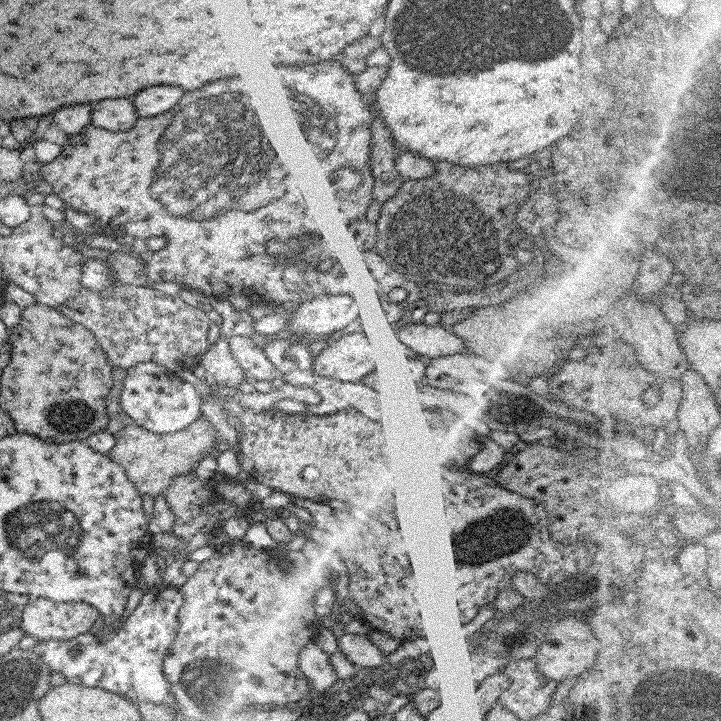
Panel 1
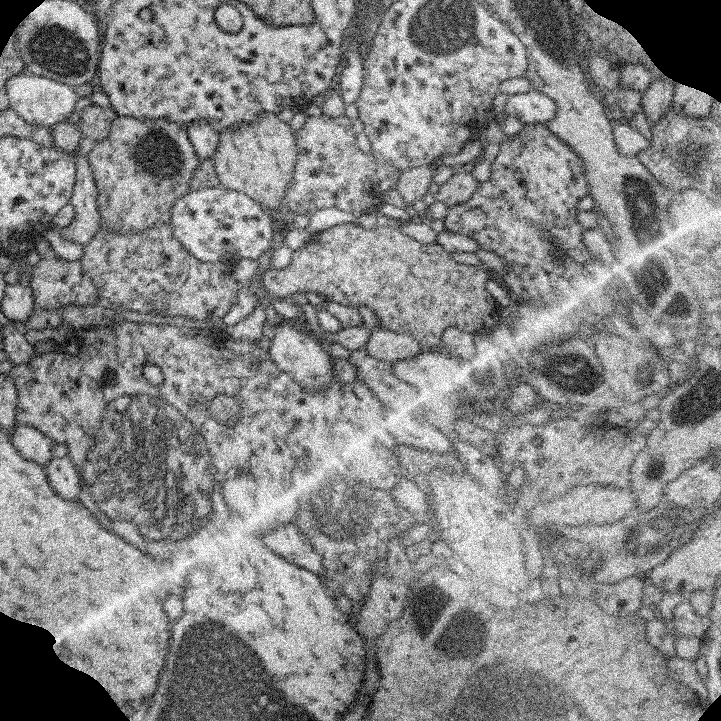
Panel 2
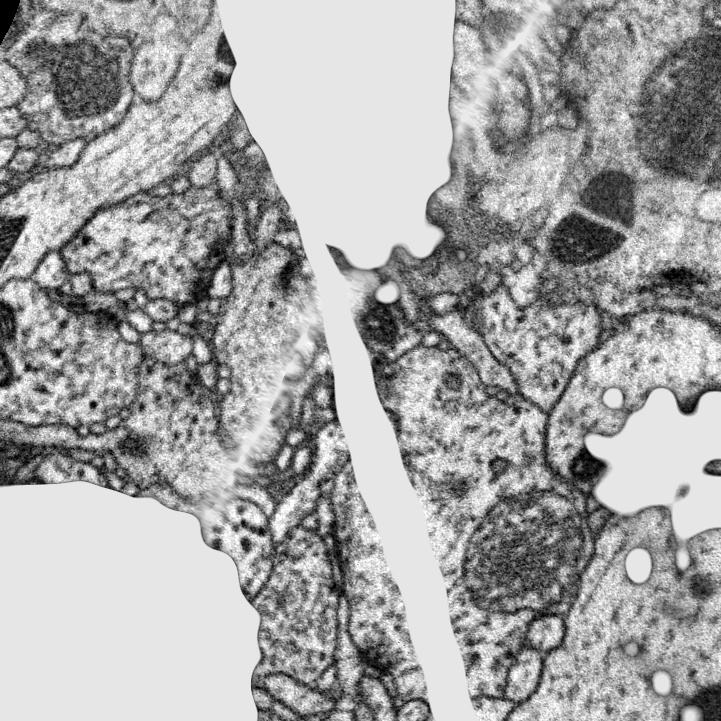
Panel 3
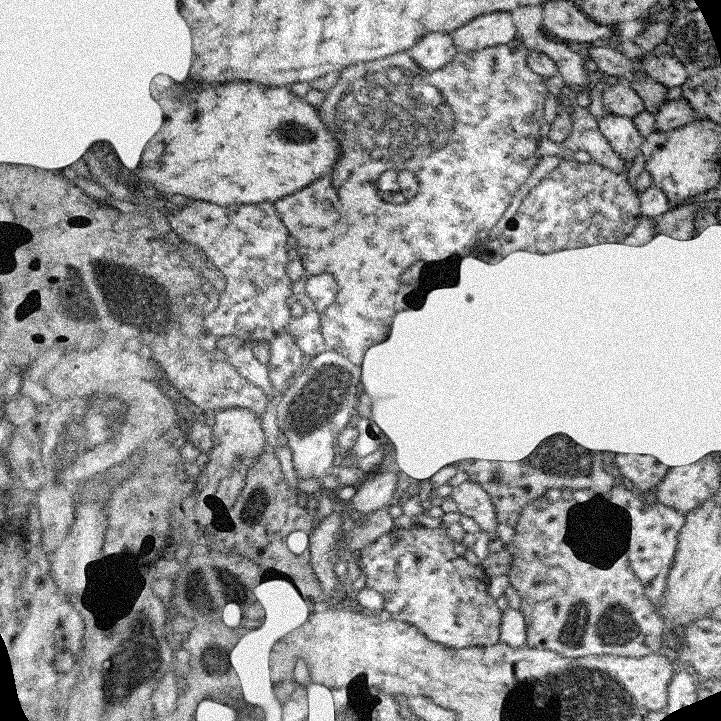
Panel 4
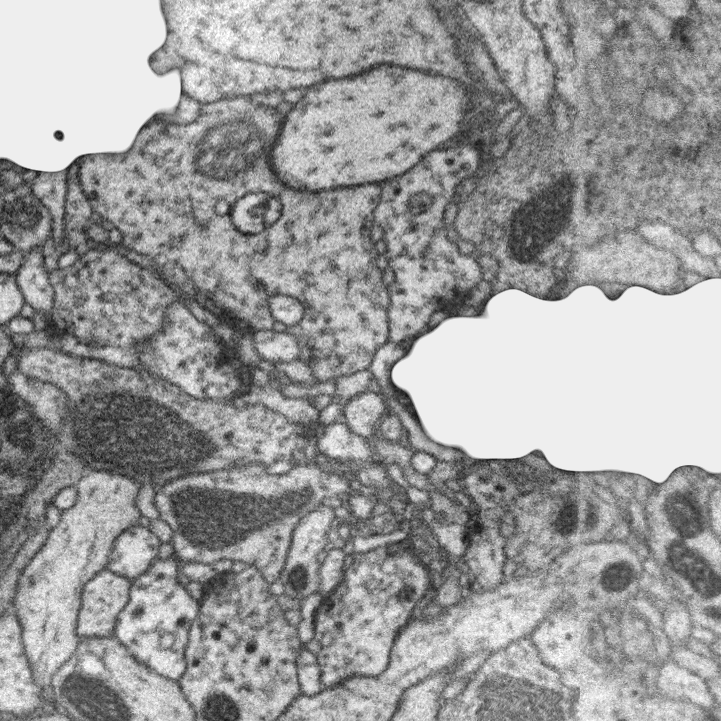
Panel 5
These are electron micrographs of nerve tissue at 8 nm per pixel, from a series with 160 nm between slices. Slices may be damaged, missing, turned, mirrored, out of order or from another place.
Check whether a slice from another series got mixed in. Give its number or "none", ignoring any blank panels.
none

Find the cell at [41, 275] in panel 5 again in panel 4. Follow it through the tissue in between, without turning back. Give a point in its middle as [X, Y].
[622, 133]

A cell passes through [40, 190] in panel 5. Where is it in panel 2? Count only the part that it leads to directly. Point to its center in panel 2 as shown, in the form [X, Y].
[0, 400]

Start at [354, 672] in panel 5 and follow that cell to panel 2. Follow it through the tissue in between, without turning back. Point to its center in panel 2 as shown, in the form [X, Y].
[525, 212]

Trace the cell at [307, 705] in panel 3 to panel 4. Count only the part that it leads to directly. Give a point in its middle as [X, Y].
[586, 136]

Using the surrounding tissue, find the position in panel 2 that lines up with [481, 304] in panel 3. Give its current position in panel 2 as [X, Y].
[385, 482]

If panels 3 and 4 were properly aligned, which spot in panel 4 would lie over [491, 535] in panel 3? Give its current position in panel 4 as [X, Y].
[401, 155]

